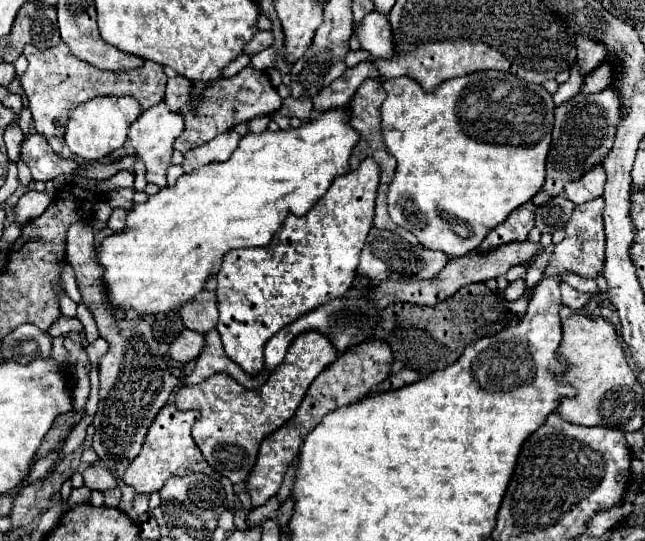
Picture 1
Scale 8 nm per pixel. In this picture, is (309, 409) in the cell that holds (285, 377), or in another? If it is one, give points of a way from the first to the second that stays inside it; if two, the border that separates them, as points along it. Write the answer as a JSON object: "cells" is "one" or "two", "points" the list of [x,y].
{"cells":"two","points":[[254,467],[261,443],[272,432],[278,431],[278,428],[284,426],[290,418],[294,417],[312,382],[328,366],[334,364],[339,355]]}

